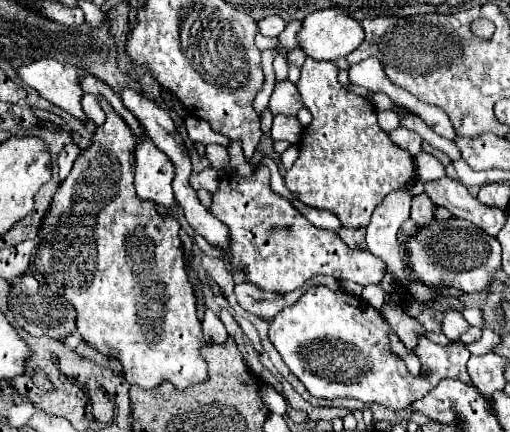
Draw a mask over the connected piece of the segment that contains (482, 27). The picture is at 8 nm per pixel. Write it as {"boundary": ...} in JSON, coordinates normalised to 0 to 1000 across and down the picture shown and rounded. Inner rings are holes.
{"boundary":[[[939,42],[939,46],[931,46],[931,51],[924,56],[924,74],[927,74],[935,88],[943,88],[943,93],[963,93],[963,83],[967,83],[967,51]]]}

